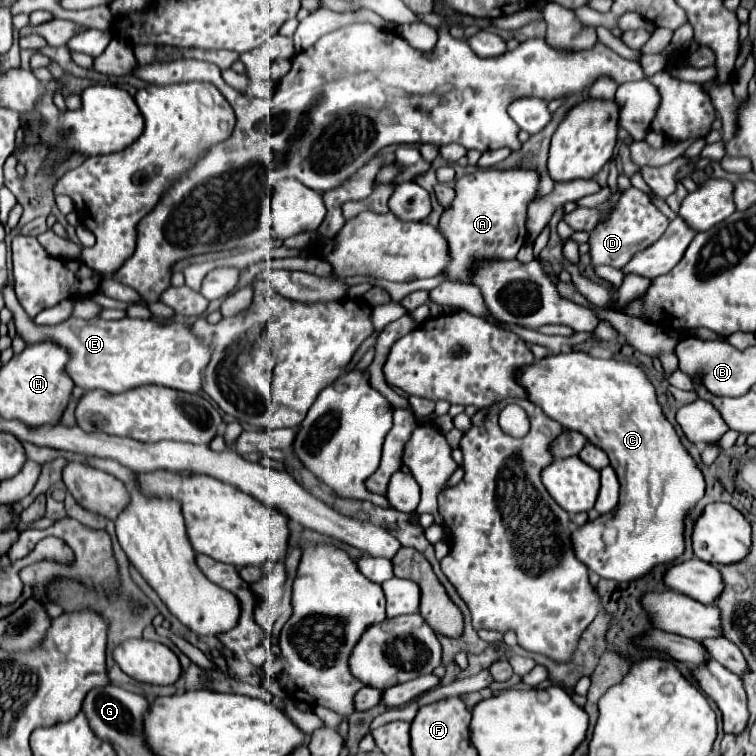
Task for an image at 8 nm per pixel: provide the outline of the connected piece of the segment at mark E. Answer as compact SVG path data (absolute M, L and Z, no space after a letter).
M11 285L5 287L3 299L7 309L13 311L15 317L15 331L27 343L41 343L51 339L53 343L61 345L69 355L69 363L65 373L71 381L85 389L103 389L107 393L123 393L133 387L141 385L165 385L171 389L197 393L201 389L201 371L205 363L209 363L209 347L201 343L201 339L193 337L191 329L165 321L157 323L155 319L119 319L119 321L105 321L105 319L79 319L69 317L57 325L37 325L33 319L19 307L15 291Z

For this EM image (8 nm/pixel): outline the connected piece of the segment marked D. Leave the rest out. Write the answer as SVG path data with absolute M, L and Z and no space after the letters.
M629 187L627 191L621 193L621 199L615 211L611 213L609 221L599 223L591 233L589 245L591 245L593 265L611 265L611 267L623 269L633 259L635 253L653 245L665 233L667 225L669 225L669 219L651 203L649 197L643 191Z

